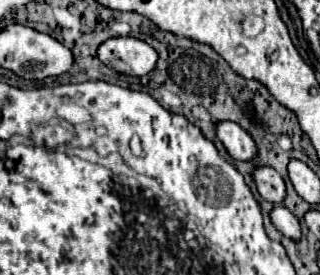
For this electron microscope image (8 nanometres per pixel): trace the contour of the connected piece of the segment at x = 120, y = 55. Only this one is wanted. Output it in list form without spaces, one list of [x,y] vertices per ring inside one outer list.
[[[107,38],[97,48],[99,60],[129,76],[149,74],[157,64],[157,52],[143,40],[137,38]]]

